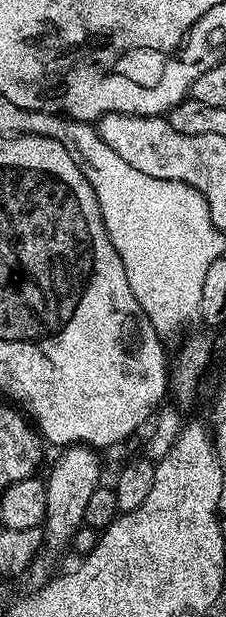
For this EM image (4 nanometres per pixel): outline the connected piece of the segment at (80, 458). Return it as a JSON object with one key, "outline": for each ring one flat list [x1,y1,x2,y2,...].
{"outline":[[74,444,60,449,57,461,44,481,46,508,43,523,43,544,46,549,57,552,70,539,76,537,78,528,82,527,85,518,85,507,102,483,101,460,94,449,84,444]]}

